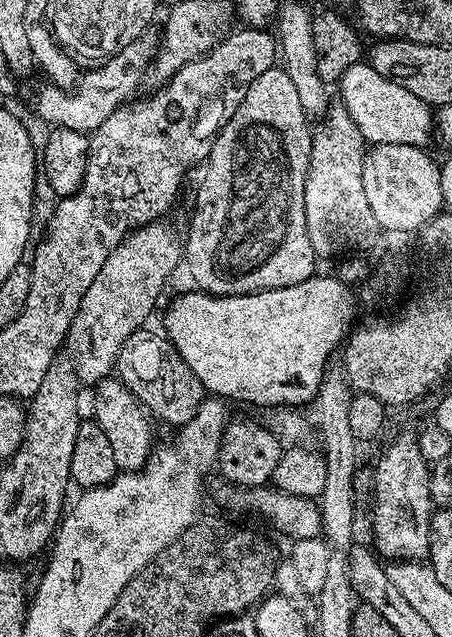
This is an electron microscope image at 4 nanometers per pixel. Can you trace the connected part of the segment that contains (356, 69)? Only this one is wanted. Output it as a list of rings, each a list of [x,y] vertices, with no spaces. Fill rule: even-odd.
[[[368,62],[351,66],[346,72],[340,73],[341,98],[343,107],[349,112],[350,118],[359,126],[361,137],[370,145],[375,144],[414,144],[416,148],[425,148],[428,140],[435,136],[435,112],[430,105],[424,104],[411,90],[399,86],[392,77],[379,74]]]

